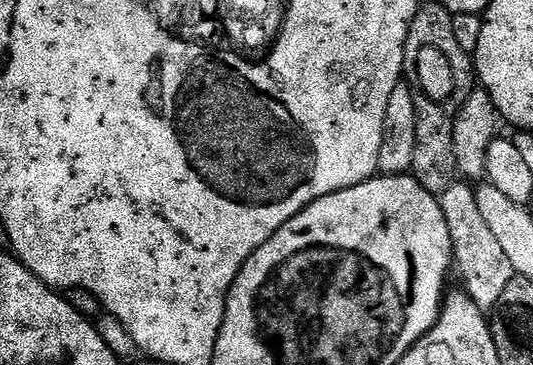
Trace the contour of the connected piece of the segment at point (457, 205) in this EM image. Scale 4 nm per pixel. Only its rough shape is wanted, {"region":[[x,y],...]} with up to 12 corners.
{"region":[[456,182],[439,201],[462,286],[491,312],[515,276],[480,215]]}

